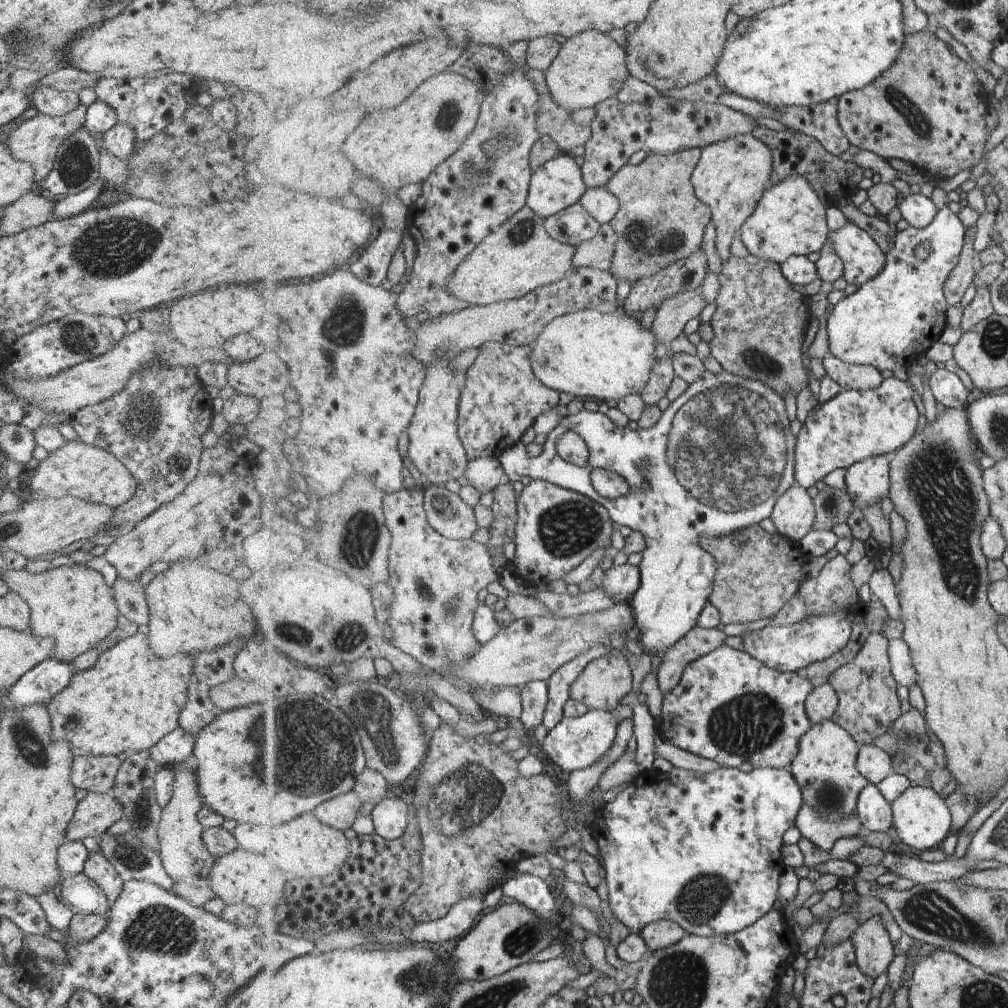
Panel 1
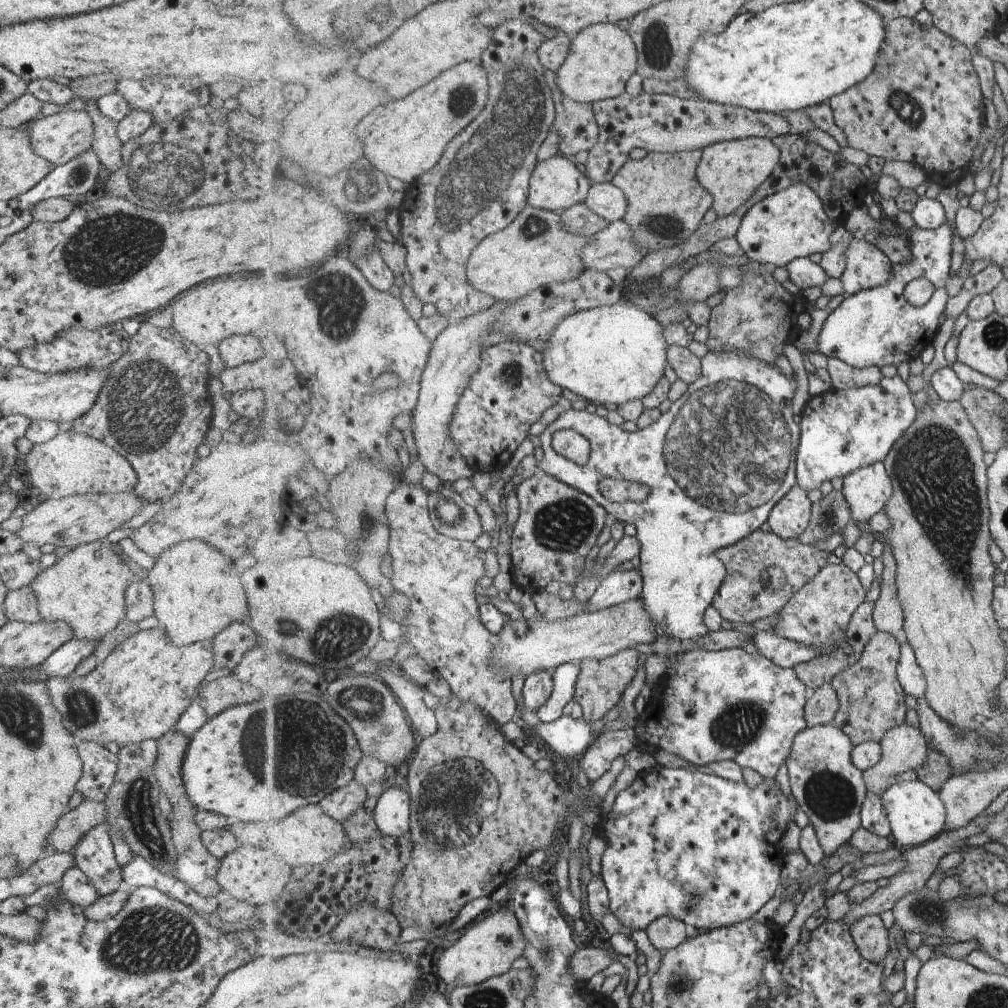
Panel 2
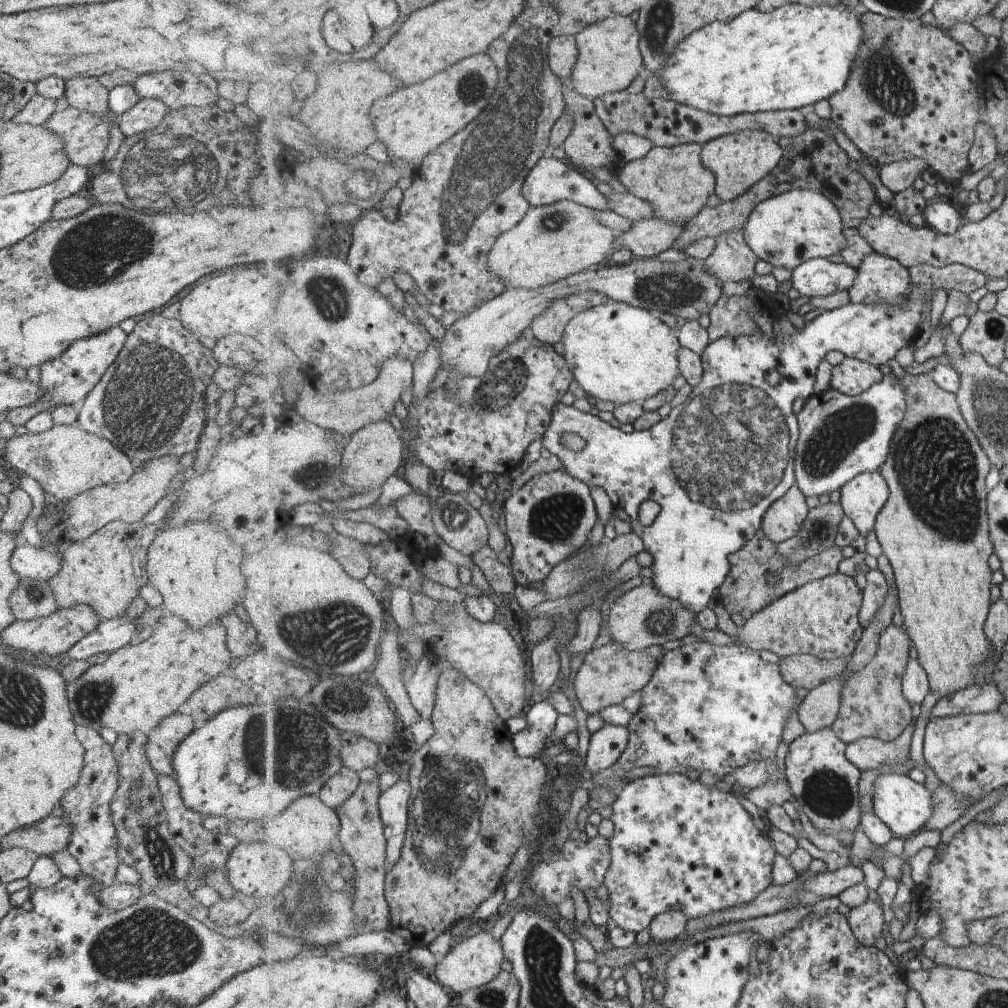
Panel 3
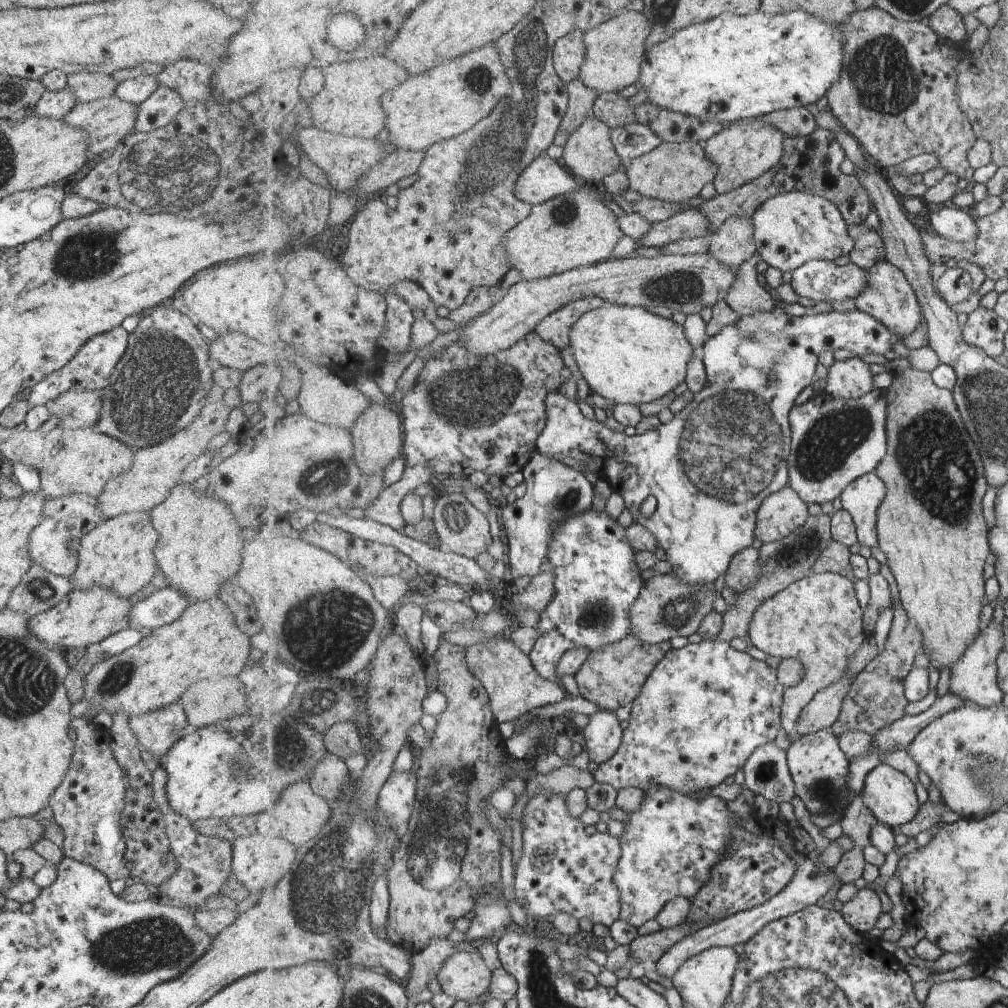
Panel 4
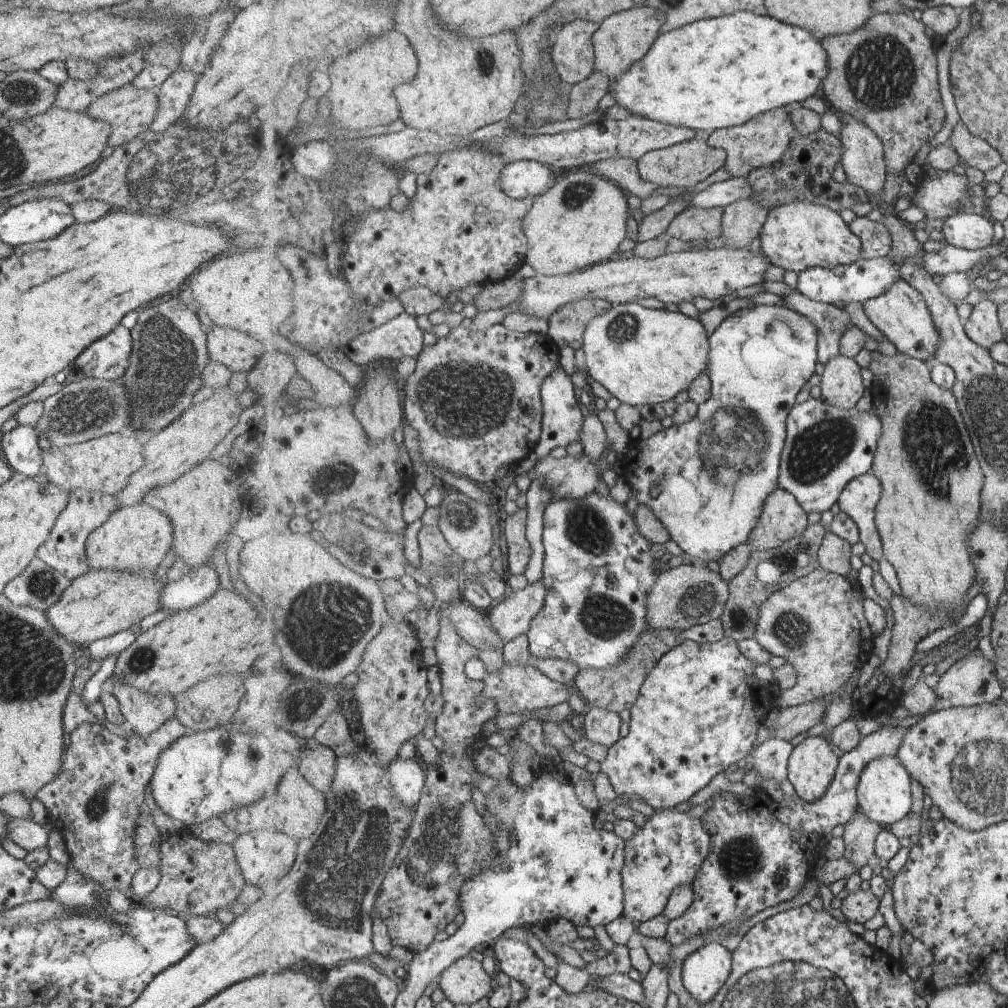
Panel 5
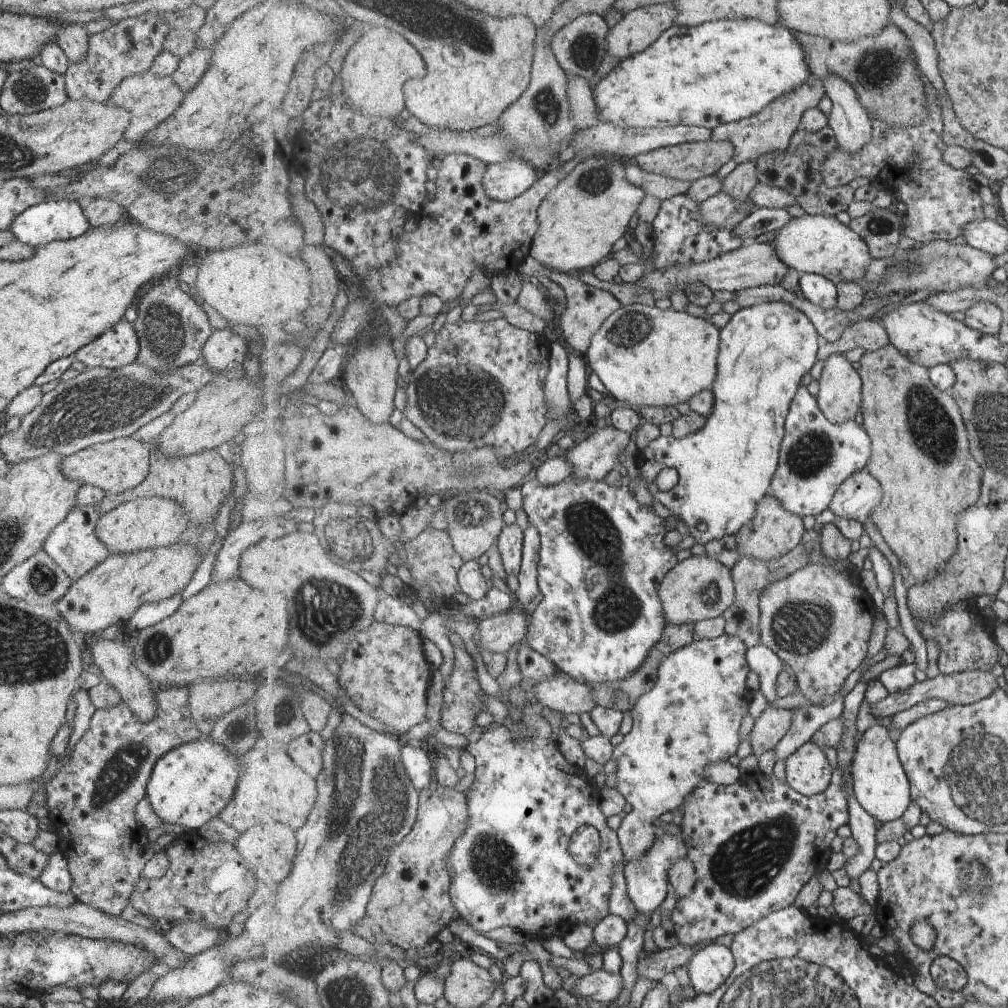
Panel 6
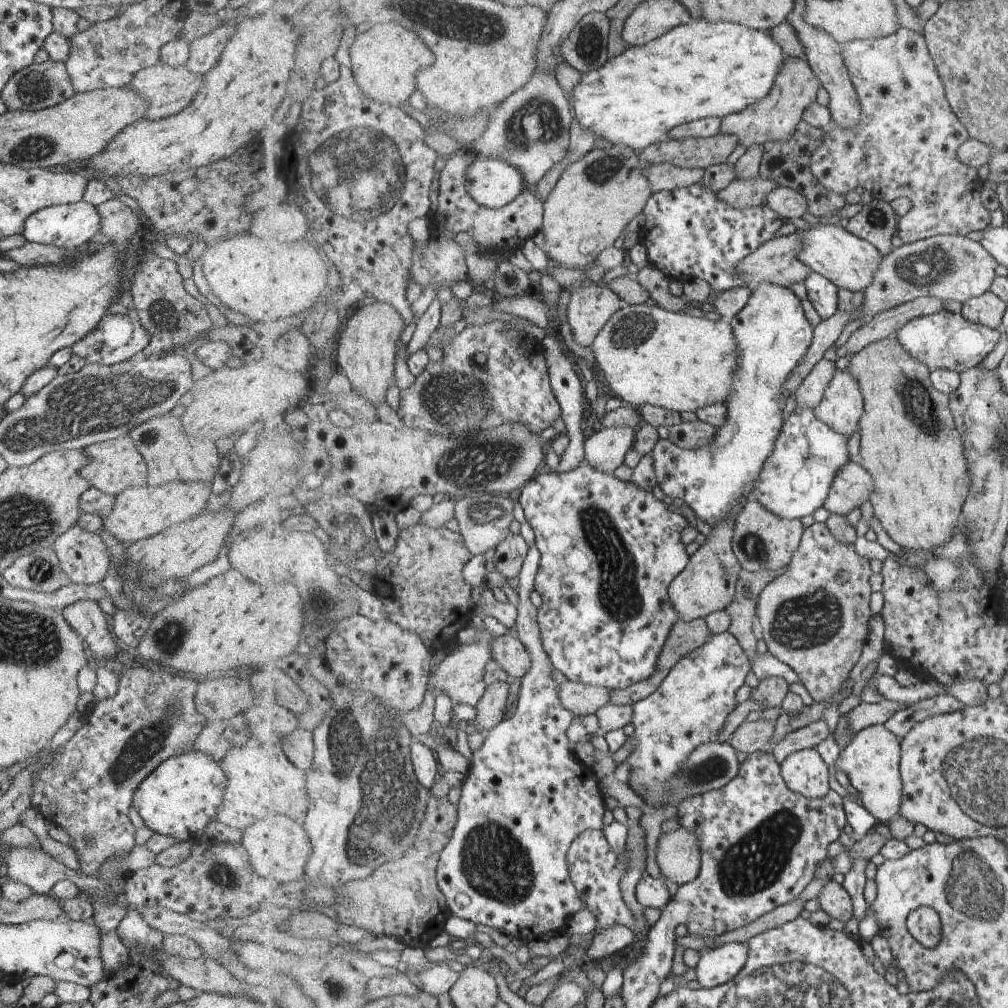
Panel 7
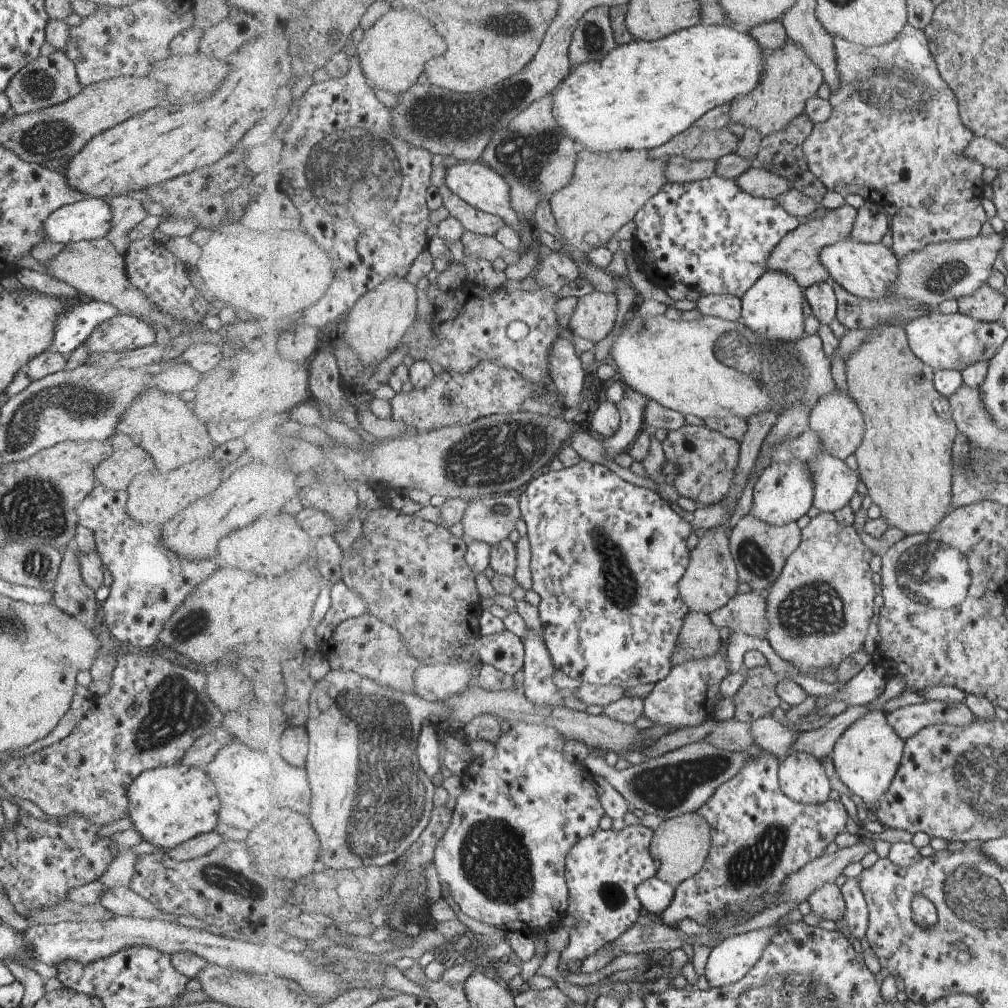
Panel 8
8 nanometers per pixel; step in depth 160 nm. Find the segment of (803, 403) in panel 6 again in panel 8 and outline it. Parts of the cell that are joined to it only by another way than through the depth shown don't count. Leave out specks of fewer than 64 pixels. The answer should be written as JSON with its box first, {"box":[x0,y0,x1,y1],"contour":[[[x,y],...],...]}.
{"box":[749,428,825,527],"contour":[[[811,428],[792,441],[779,444],[773,452],[771,464],[760,474],[753,488],[749,514],[776,527],[801,520],[814,506],[815,477],[811,464],[821,453],[825,453],[824,441],[820,433]]]}

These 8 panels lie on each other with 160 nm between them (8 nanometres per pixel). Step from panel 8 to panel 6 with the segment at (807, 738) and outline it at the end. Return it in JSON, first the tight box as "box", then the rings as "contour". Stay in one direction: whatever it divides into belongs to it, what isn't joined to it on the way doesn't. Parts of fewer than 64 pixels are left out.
{"box":[869,670,999,718],"contour":[[[974,670],[954,675],[940,673],[933,679],[917,681],[907,690],[898,693],[889,693],[889,696],[885,700],[874,705],[869,704],[869,711],[875,718],[892,717],[924,700],[932,698],[946,700],[951,705],[970,705],[991,696],[997,690],[999,684],[997,684],[997,680],[995,679],[995,676],[990,671]]]}

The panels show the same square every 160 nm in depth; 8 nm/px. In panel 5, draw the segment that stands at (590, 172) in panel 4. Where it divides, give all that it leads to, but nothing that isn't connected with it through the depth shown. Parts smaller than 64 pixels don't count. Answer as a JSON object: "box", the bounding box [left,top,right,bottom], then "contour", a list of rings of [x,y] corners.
{"box":[589,157,663,200],"contour":[[[627,157],[603,159],[589,168],[597,171],[603,177],[618,182],[624,189],[641,200],[652,197],[659,190],[659,187],[663,187],[650,180],[645,180],[640,175],[638,159],[628,159]]]}

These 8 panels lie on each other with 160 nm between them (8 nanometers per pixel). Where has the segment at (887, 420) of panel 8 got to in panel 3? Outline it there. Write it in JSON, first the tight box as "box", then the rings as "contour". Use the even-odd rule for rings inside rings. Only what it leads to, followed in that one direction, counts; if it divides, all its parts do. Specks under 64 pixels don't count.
{"box":[875,369,996,700],"contour":[[[923,369],[916,376],[905,375],[901,384],[905,386],[908,411],[893,438],[889,459],[880,469],[888,481],[890,498],[881,510],[875,532],[896,578],[900,610],[904,617],[903,628],[915,644],[919,662],[927,672],[930,689],[943,700],[977,684],[980,669],[990,661],[994,663],[995,646],[985,633],[993,604],[990,559],[996,551],[990,532],[989,491],[985,484],[992,462],[977,434],[965,421],[955,393],[940,388]],[[937,614],[953,616],[953,620],[935,620]]]}

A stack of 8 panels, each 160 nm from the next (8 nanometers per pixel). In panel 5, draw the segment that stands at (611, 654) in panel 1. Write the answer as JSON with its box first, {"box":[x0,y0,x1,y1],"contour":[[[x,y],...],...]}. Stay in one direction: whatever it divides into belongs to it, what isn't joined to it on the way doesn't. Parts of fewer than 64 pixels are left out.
{"box":[573,631,677,713],"contour":[[[645,631],[639,637],[638,643],[618,665],[608,669],[580,669],[573,685],[575,690],[591,708],[603,707],[616,713],[623,712],[623,710],[630,711],[637,702],[641,687],[644,686],[651,671],[664,658],[665,654],[677,646],[676,634],[675,631]]]}

